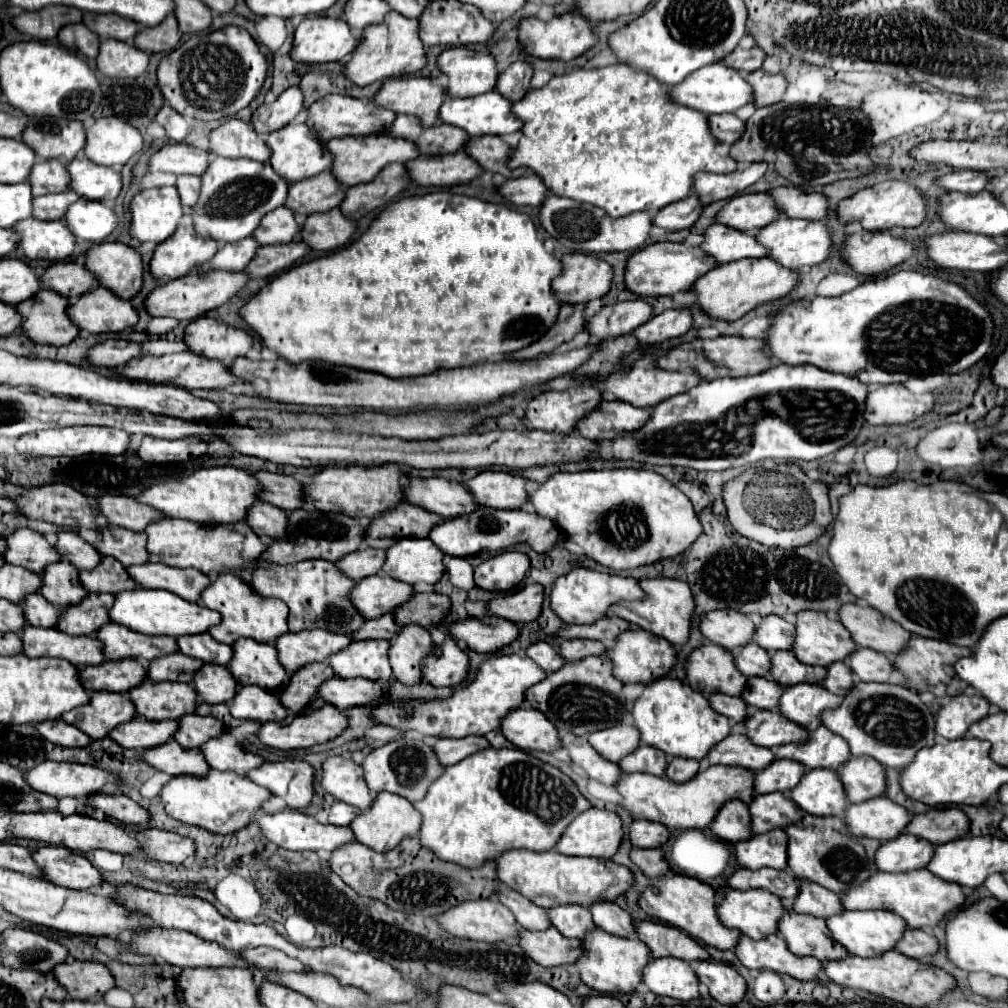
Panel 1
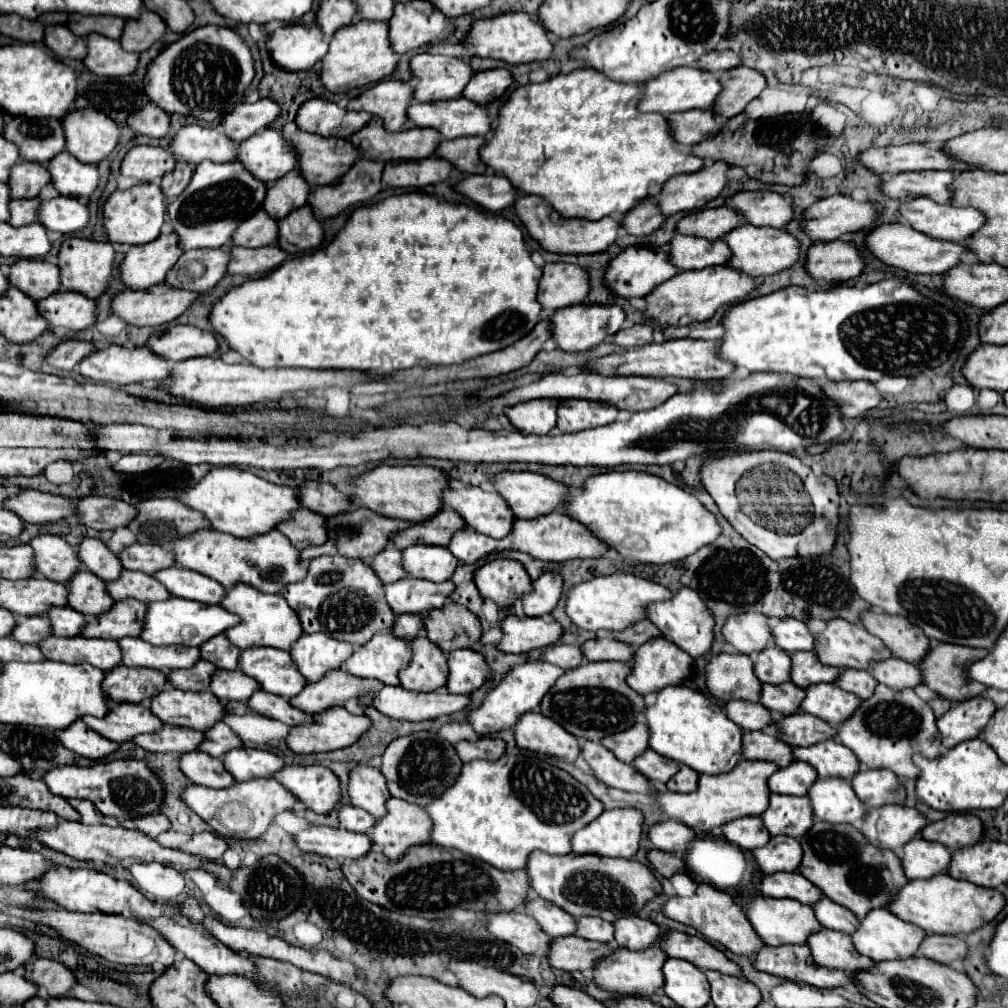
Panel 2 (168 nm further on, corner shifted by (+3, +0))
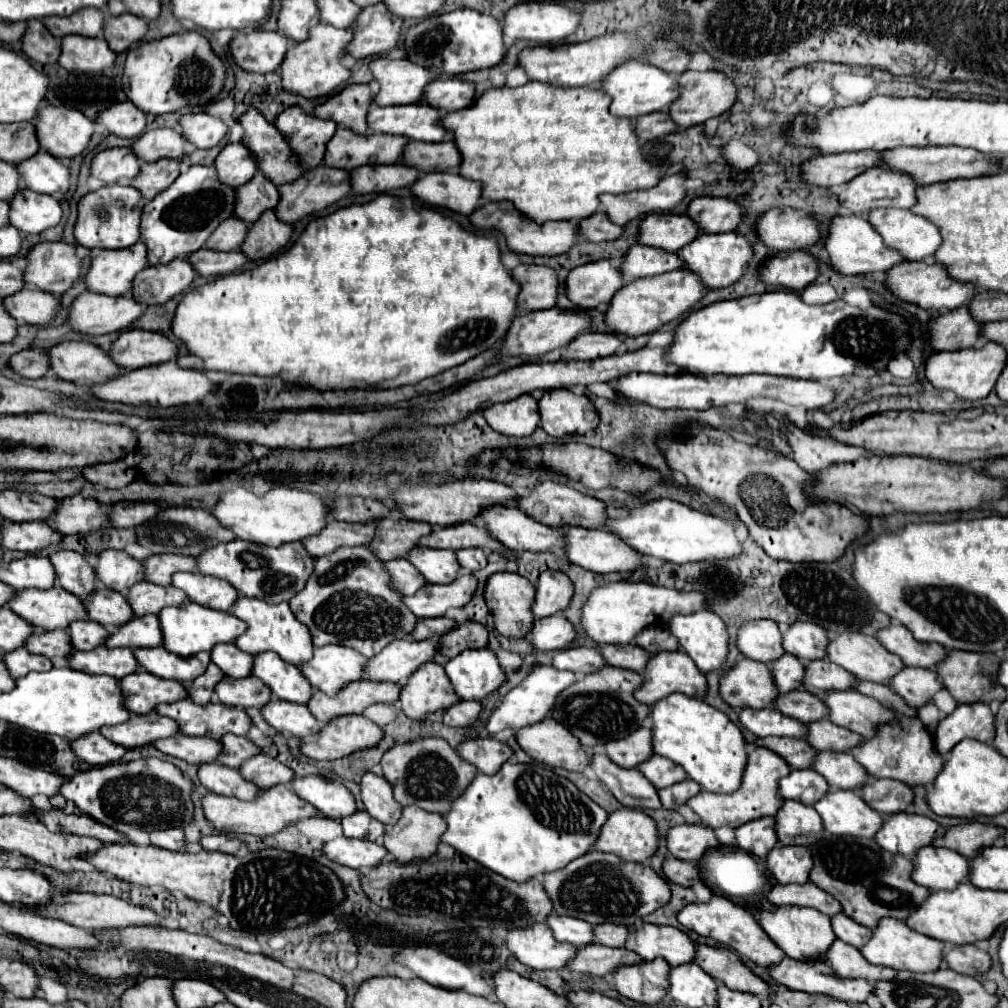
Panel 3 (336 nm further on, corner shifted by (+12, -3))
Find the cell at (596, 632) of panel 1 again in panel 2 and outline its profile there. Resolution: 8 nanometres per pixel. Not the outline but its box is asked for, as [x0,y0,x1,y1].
[615,620,663,648]

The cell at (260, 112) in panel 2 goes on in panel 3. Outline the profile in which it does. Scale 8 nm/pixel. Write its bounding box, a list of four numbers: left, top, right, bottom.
[180,113,228,149]

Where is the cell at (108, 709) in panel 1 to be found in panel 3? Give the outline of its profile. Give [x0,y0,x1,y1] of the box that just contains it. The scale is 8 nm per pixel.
[100,713,178,749]

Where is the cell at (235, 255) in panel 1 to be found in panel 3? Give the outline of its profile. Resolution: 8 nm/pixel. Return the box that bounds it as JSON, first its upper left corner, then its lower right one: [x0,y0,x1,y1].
[132,257,198,305]

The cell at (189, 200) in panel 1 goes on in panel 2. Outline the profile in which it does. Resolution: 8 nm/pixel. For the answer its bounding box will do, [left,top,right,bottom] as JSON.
[161,162,193,198]

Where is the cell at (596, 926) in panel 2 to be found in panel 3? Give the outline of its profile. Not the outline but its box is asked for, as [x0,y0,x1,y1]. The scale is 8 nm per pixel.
[592,923,628,947]

